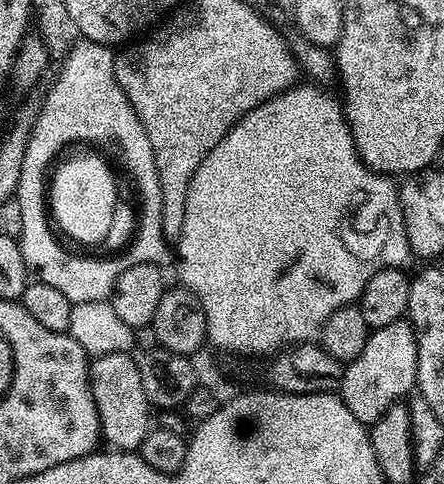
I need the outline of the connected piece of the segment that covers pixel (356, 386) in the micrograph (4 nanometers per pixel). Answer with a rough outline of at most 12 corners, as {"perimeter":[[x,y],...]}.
{"perimeter":[[412,323],[371,331],[339,397],[377,422],[415,387]]}

